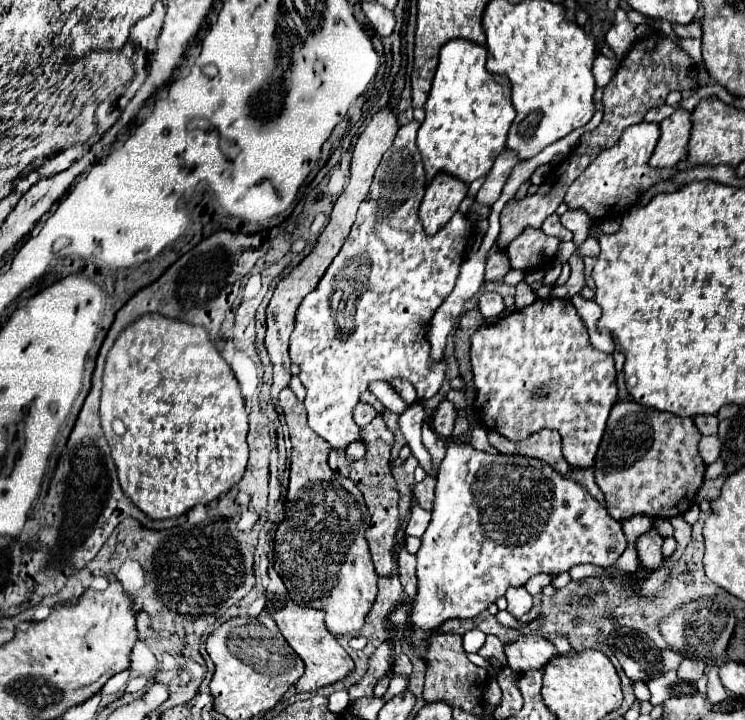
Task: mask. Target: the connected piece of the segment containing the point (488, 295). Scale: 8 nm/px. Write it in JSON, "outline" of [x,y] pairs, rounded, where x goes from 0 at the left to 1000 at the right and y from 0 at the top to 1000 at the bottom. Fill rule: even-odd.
{"outline":[[[648,406],[643,411],[643,433],[648,439],[670,439],[675,431],[678,431],[678,422],[675,422],[675,414],[667,408],[667,406]]]}

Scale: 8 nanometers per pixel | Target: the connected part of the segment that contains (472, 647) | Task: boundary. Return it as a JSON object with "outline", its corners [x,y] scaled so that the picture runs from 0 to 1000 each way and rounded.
{"outline":[[[630,875],[621,883],[621,900],[624,900],[624,906],[643,906],[648,892],[651,892],[651,881],[646,875]]]}

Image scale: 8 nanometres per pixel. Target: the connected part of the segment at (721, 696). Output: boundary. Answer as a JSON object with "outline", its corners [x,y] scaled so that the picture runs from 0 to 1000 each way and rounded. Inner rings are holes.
{"outline":[[[957,919],[949,931],[949,942],[952,942],[952,950],[949,950],[949,969],[952,969],[952,978],[965,978],[976,969],[976,958],[970,956],[965,939],[962,939],[962,922]]]}

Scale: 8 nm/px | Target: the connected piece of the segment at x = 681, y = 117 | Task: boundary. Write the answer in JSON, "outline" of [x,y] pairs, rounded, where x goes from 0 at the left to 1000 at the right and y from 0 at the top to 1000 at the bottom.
{"outline":[[[909,150],[898,164],[887,169],[887,192],[871,222],[874,231],[906,231],[922,214],[922,197],[928,189],[928,156]]]}

